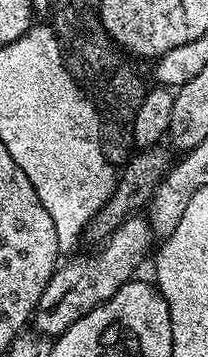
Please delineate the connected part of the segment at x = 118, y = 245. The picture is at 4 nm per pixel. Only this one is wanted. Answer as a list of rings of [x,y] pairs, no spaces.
[[[131,215],[120,223],[120,227],[116,227],[116,231],[112,231],[110,237],[105,238],[95,248],[99,248],[95,253],[90,253],[87,257],[75,256],[70,259],[75,261],[70,261],[67,265],[66,262],[59,264],[48,287],[44,287],[44,295],[40,295],[38,306],[34,308],[33,328],[39,334],[51,339],[57,338],[58,334],[72,327],[72,323],[88,315],[88,311],[112,299],[112,295],[116,295],[116,291],[120,291],[120,287],[124,287],[127,281],[137,274],[134,272],[137,271],[138,264],[149,253],[151,256],[154,240],[156,241],[156,234],[149,220],[142,215]]]

